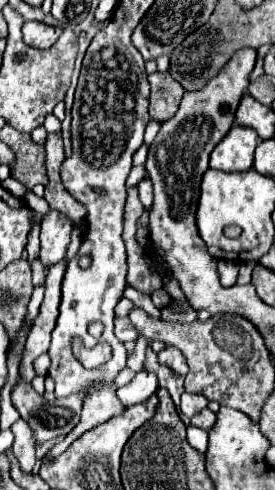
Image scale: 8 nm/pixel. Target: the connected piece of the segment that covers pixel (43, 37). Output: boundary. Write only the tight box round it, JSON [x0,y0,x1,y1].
[23,20,63,50]

